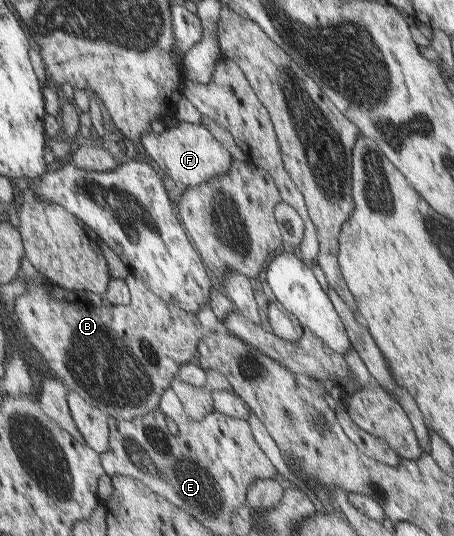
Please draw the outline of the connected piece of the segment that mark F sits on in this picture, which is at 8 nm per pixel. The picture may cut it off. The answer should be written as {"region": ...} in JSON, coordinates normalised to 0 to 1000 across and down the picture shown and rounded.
{"region":[[[454,224],[441,233],[394,228],[392,237],[374,237],[361,248],[339,248],[319,256],[313,274],[388,341],[401,341],[410,349],[441,347],[502,323],[515,299],[502,278],[480,267],[456,243],[460,235]]]}

